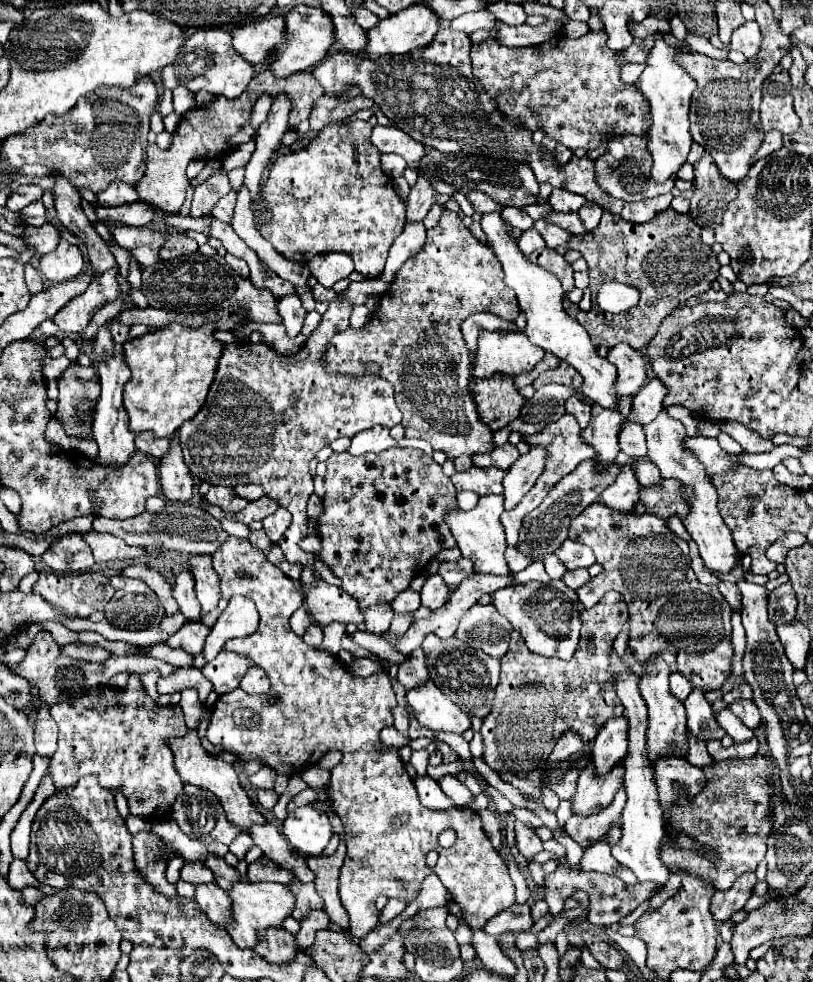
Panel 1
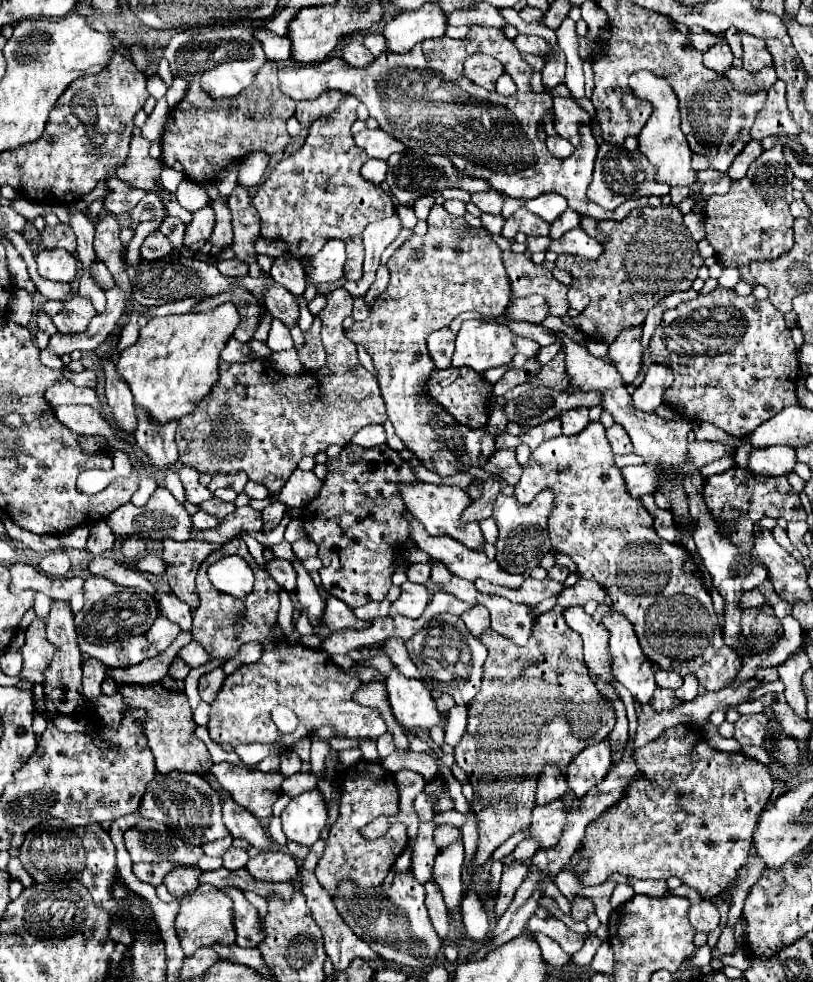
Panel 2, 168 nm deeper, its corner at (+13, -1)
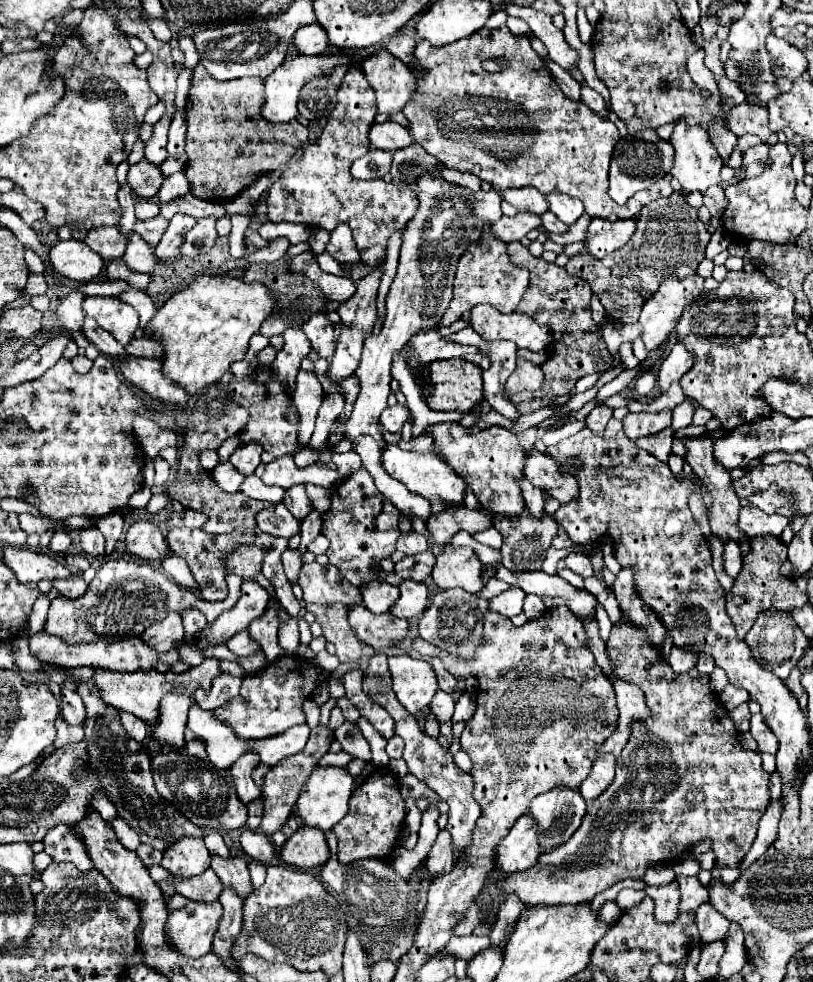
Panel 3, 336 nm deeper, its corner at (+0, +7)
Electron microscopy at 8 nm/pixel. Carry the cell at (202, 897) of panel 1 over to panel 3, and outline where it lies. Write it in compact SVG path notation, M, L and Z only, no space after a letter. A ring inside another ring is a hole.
M182 838L164 852L162 866L178 876L194 878L210 868L212 856L204 846L202 838Z

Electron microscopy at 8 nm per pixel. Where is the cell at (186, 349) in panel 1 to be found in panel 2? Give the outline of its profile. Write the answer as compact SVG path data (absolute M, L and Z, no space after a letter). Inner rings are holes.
M231 302L207 312L151 318L141 328L139 340L121 352L117 362L117 372L135 396L135 406L145 408L159 424L191 414L219 380L219 354L239 322L239 312Z

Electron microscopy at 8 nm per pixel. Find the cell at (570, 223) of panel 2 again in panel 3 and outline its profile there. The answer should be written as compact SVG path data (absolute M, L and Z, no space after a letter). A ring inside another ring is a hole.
M550 210L542 214L542 226L548 230L548 232L556 232L556 234L564 234L568 230L568 226L564 222L560 222Z

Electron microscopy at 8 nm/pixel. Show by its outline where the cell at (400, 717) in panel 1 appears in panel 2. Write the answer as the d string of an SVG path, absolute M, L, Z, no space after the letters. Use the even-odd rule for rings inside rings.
M385 732L385 734L377 740L377 752L379 752L377 762L383 764L383 760L385 760L393 750L395 750L395 746L393 746L393 738L389 736L389 732Z

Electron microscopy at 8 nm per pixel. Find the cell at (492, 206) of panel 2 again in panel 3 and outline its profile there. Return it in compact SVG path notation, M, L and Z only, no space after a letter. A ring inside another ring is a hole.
M510 188L500 192L506 202L510 202L516 210L530 210L536 214L544 214L548 210L546 200L534 188Z

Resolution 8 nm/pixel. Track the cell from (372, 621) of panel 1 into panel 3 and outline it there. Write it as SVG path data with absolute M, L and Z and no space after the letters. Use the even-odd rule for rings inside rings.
M372 582L362 590L362 598L372 614L384 614L390 612L394 602L400 598L400 590L388 582Z

